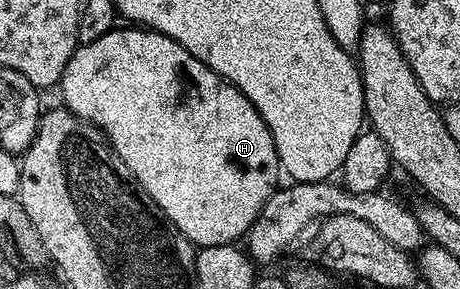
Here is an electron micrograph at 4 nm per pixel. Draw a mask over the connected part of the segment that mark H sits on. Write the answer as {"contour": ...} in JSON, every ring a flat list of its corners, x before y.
{"contour":[[127,25,124,31,116,29,105,33,105,37,97,37,97,41,76,47,73,57,65,65,63,78,57,84,57,91,63,94,62,106,72,111,77,118,92,123,103,132,111,150,118,153,121,161,125,161,129,173,133,173,133,177,143,186,145,193,153,197,153,201,162,209,164,217,196,248,234,244,242,240,247,230,255,224,255,218,259,216,271,194,277,189,277,182,275,183,271,175,280,174,279,154,261,113,257,113,257,109,251,104,249,97,245,97,245,93,241,93,230,83,222,82,217,73,213,73,204,63,197,61,197,57,190,55,180,43,161,33]]}

